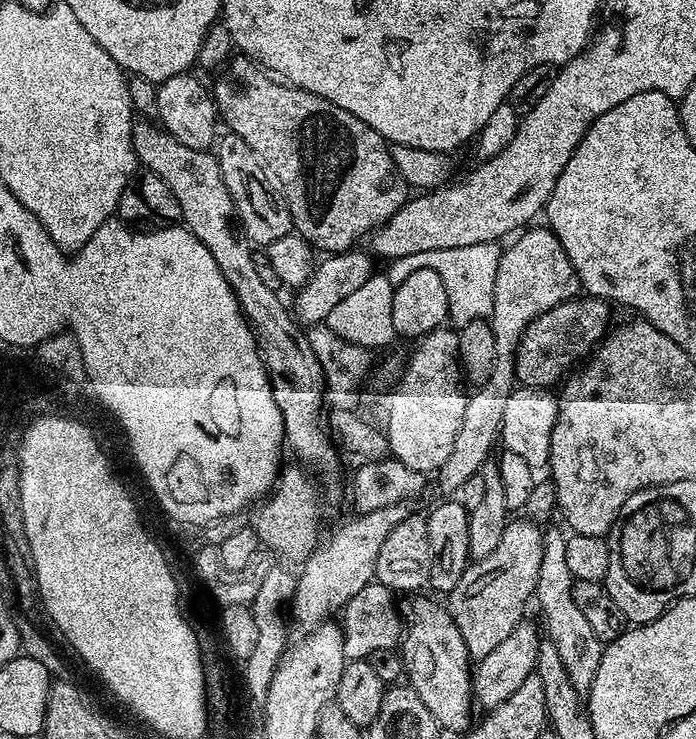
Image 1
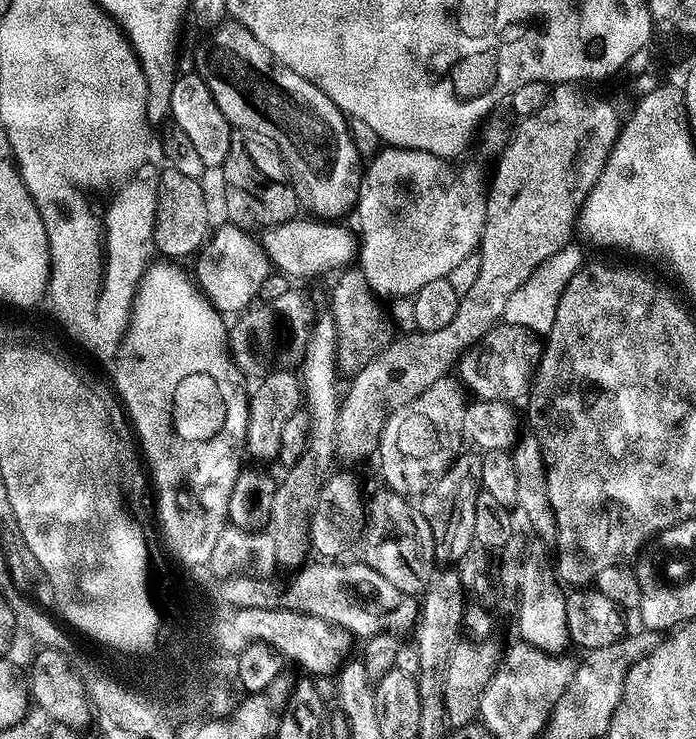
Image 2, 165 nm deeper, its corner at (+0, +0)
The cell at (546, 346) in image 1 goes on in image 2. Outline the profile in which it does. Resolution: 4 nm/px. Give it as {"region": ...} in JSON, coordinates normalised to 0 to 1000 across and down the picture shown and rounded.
{"region":[[[720,436],[711,444],[705,444],[687,464],[670,472],[658,488],[658,513],[662,521],[685,541],[751,543],[764,525],[764,513],[776,488],[777,475],[779,460],[772,451],[759,448],[750,440]]]}

